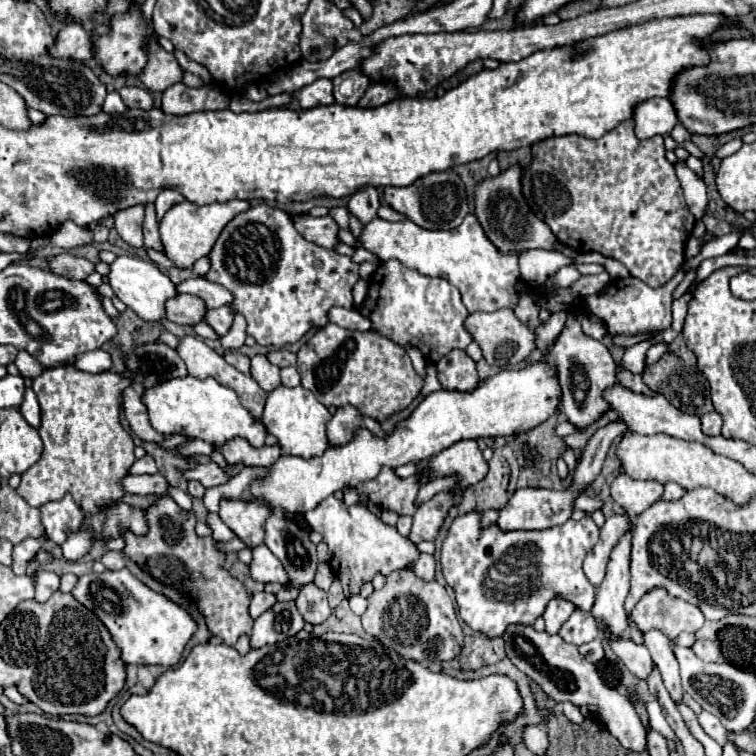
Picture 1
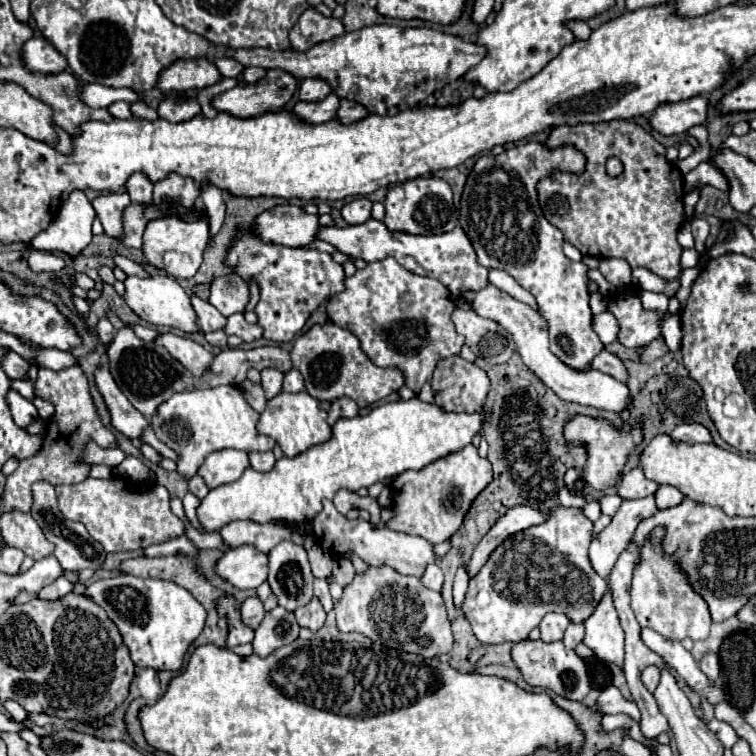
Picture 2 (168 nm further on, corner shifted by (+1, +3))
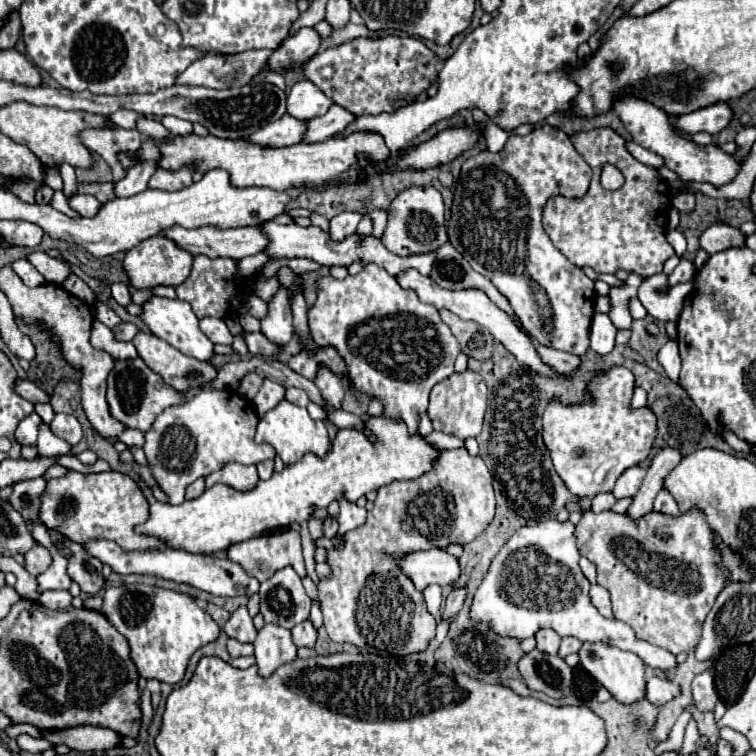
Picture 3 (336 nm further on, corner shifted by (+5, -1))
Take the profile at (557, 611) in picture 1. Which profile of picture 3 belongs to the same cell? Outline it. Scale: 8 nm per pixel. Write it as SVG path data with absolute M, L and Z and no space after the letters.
M539 629L539 631L535 633L535 639L537 639L537 649L539 649L539 651L549 653L549 655L557 655L561 637L559 637L553 629Z

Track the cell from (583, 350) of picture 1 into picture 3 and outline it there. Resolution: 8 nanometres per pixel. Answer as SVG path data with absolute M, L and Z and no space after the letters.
M543 125L529 135L511 135L505 149L499 153L481 151L467 159L461 167L461 177L455 187L455 201L449 219L449 243L473 265L475 271L489 277L493 285L507 297L523 329L531 333L541 345L567 351L573 355L585 355L589 349L589 325L593 317L593 281L581 267L571 265L567 257L545 237L541 225L541 211L551 195L581 197L591 181L591 169L585 159L573 149L569 135L557 127Z

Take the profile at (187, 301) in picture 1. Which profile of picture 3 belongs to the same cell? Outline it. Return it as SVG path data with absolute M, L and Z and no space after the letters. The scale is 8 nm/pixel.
M203 317L199 321L201 331L213 341L213 343L221 343L221 345L231 345L233 343L233 335L229 333L227 325L223 319L217 317Z

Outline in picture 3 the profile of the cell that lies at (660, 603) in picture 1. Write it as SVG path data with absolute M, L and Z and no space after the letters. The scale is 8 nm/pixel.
M693 509L689 513L681 513L679 517L665 517L663 513L653 511L645 515L639 525L629 521L625 515L611 511L585 511L577 523L577 549L583 557L597 565L597 583L609 589L615 619L631 625L643 641L665 647L675 655L695 649L701 639L703 621L727 581L727 573L717 567L719 553L713 545L711 527L701 511Z

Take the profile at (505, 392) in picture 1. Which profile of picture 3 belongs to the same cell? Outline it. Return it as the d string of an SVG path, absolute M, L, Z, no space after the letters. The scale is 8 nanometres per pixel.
M385 415L369 417L365 427L371 431L373 439L359 429L339 429L327 455L313 457L313 453L307 453L281 473L273 473L271 479L259 479L249 491L219 483L201 497L183 501L181 505L163 505L153 499L151 517L143 525L137 525L137 531L165 539L171 547L189 553L217 553L225 551L233 541L245 541L269 529L303 523L315 509L323 509L341 497L357 501L365 493L377 491L391 481L417 479L435 467L441 451L421 433L409 433L403 419Z

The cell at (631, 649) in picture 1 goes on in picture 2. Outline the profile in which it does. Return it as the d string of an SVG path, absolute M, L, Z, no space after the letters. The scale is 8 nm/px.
M647 667L647 669L643 671L643 675L641 675L643 685L645 685L651 693L655 693L655 689L657 689L657 685L659 685L659 677L661 677L661 671L659 671L657 667Z

